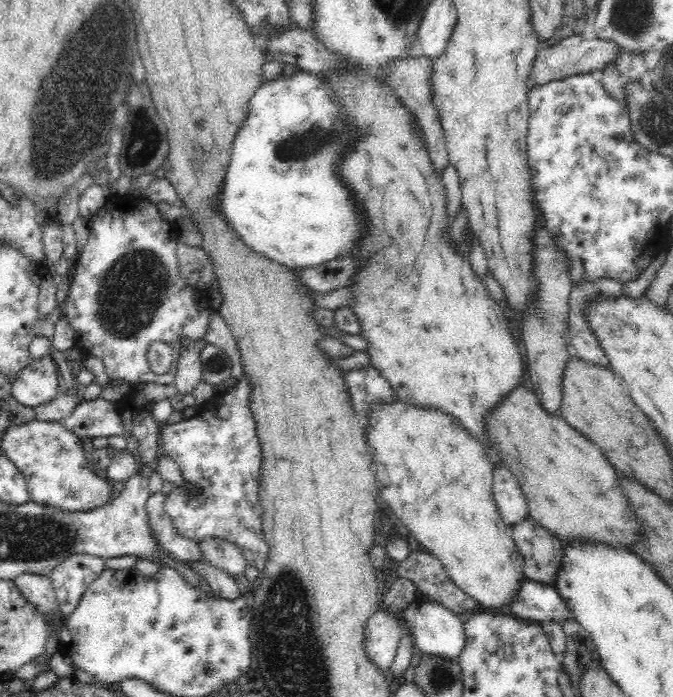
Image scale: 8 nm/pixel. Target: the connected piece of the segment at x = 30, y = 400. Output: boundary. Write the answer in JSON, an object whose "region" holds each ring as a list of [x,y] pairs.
{"region":[[[53,354],[43,356],[41,359],[33,359],[32,364],[19,372],[19,377],[11,386],[11,395],[24,406],[32,407],[41,405],[56,398],[58,394],[58,374],[57,364],[53,359]]]}

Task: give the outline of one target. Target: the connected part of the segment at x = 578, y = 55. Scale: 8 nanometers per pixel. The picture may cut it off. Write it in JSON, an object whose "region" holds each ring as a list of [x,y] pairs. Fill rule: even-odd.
{"region":[[[583,35],[570,36],[558,42],[556,46],[545,48],[536,54],[527,79],[528,90],[575,75],[601,72],[608,64],[614,62],[618,50],[620,49],[616,42],[605,42],[596,37],[588,39]]]}

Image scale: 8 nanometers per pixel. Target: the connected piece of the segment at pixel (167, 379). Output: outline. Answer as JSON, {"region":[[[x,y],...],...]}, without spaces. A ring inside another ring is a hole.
{"region":[[[110,196],[106,201],[106,204],[96,213],[91,216],[88,221],[89,237],[84,247],[84,251],[78,255],[75,262],[74,278],[71,278],[70,293],[67,297],[67,305],[65,317],[68,320],[68,324],[74,328],[74,345],[76,348],[82,350],[85,356],[96,356],[100,358],[104,364],[106,374],[109,376],[109,380],[116,380],[120,383],[126,382],[130,385],[134,383],[148,383],[154,382],[156,384],[172,385],[177,373],[177,364],[179,361],[180,353],[183,352],[183,345],[178,341],[178,336],[183,336],[186,339],[204,341],[205,331],[208,328],[208,322],[210,322],[210,316],[215,312],[210,306],[210,296],[200,296],[200,292],[194,292],[192,288],[189,288],[178,275],[178,263],[177,263],[177,248],[180,242],[177,229],[174,227],[174,223],[167,221],[162,217],[162,213],[156,207],[156,204],[152,203],[145,197],[132,197],[132,196]],[[162,342],[170,345],[172,349],[172,364],[170,370],[166,374],[156,374],[149,365],[148,362],[148,347],[150,343]]]}

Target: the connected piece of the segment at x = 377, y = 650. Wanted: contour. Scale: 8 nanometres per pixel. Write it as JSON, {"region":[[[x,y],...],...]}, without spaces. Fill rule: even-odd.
{"region":[[[378,611],[368,618],[364,628],[364,650],[376,669],[388,673],[401,637],[400,624],[390,613]]]}

